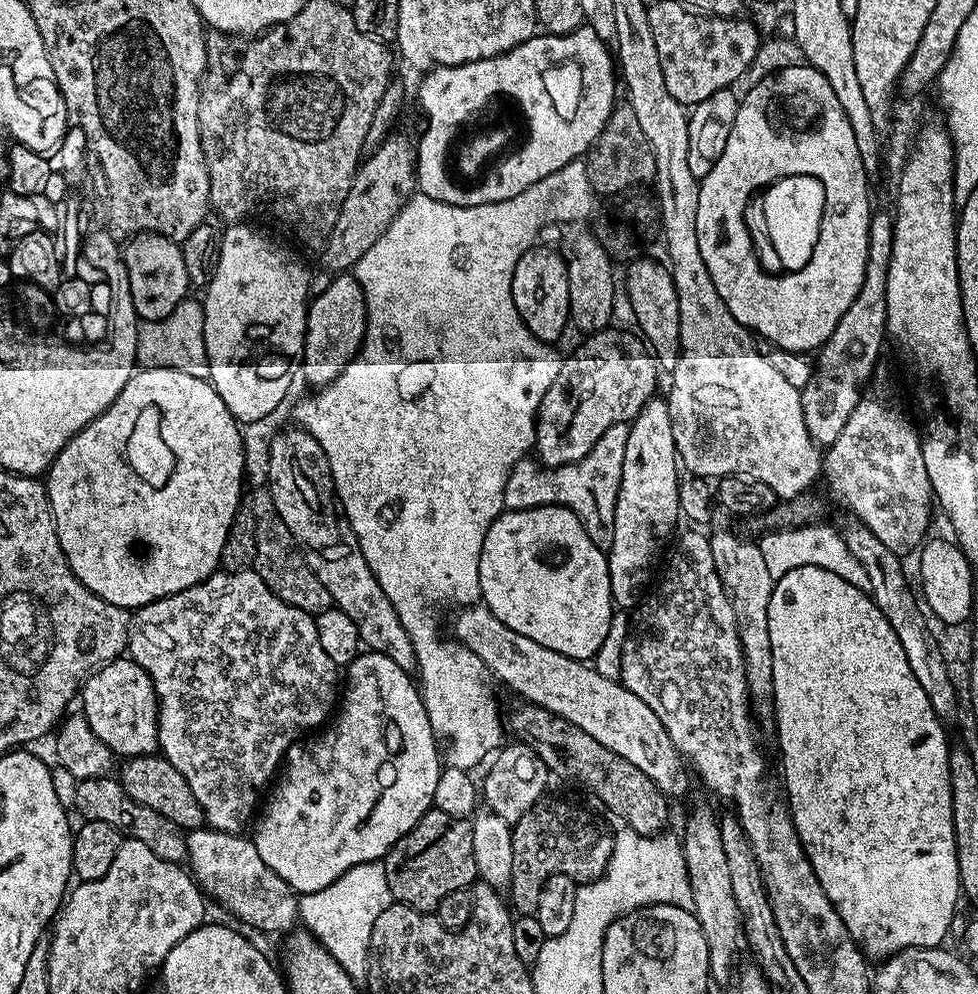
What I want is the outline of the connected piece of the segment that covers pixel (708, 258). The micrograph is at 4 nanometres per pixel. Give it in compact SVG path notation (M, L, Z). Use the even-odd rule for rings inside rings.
M804 64L802 66L793 66L789 69L782 69L780 72L774 73L762 79L754 90L747 94L744 100L740 101L740 109L734 118L734 130L730 130L730 138L726 142L726 150L722 150L722 158L718 158L718 162L714 162L714 170L710 170L710 174L706 174L703 180L699 181L700 189L698 190L698 214L697 214L697 234L698 234L698 250L702 250L702 262L706 262L706 266L710 270L710 278L714 282L714 286L718 290L718 294L722 298L722 302L726 302L726 306L730 310L730 314L734 314L734 318L739 324L751 330L757 337L765 336L769 341L769 345L785 348L791 352L799 352L801 354L808 354L819 349L821 344L825 344L830 338L830 334L834 334L834 326L838 326L838 322L842 318L842 314L846 314L846 310L850 310L850 302L854 302L854 298L858 294L858 290L862 290L862 278L866 270L866 254L868 253L868 231L870 230L870 222L874 215L874 207L868 201L868 187L870 181L864 167L862 166L862 158L858 154L858 142L854 142L854 130L850 128L850 122L846 118L846 114L842 110L842 106L838 102L838 98L834 98L834 90L830 90L830 82L826 82L826 78L821 72ZM794 175L810 175L818 180L824 187L825 202L824 202L824 232L822 236L842 236L842 256L836 254L834 260L828 264L826 260L820 260L820 270L810 270L810 282L808 278L804 278L802 286L780 286L780 282L776 286L766 286L766 276L763 274L756 274L756 272L744 272L748 268L732 268L734 266L734 252L732 252L732 236L741 236L742 234L749 234L750 224L746 219L750 207L752 195L756 191L767 189L777 180L785 179L788 176Z

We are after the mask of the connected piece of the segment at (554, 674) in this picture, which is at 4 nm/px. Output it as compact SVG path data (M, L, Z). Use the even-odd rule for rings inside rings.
M483 606L465 607L457 616L460 617L456 620L455 639L466 645L474 654L478 654L485 669L493 677L496 675L506 687L513 688L521 696L521 701L537 704L566 718L566 722L574 722L574 726L586 730L590 738L602 742L606 750L614 750L614 754L626 758L626 762L634 762L634 766L638 766L638 770L642 770L646 778L653 780L663 790L665 796L675 798L687 790L688 776L684 773L685 761L674 746L666 726L662 726L658 714L654 714L654 710L650 710L650 706L646 706L646 702L642 702L638 694L625 688L619 679L611 680L598 674L598 670L591 663L566 658L566 654L558 654L558 650L546 650L546 646L538 646L534 638L526 638L526 634L518 634L518 630L510 630L510 626L498 622L496 615Z

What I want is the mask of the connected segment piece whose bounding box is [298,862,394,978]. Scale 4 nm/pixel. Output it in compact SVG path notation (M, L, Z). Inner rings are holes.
M383 863L355 864L346 870L346 874L330 882L330 886L317 892L303 893L298 900L298 920L339 962L348 976L364 978L368 975L368 951L374 922L378 922L378 914L393 902Z

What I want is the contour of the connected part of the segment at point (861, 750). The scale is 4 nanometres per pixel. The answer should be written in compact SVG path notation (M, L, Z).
M798 566L794 570L790 570L790 574L786 574L782 579L775 581L770 594L768 617L770 618L770 642L772 643L772 653L774 654L774 694L776 695L774 701L774 725L776 724L776 732L780 735L780 756L784 759L784 788L788 791L786 807L790 813L794 830L802 842L804 852L810 858L810 866L814 866L814 874L818 878L822 890L826 890L826 898L830 898L830 902L836 905L842 922L846 922L846 930L850 930L850 934L857 944L869 957L880 956L879 958L887 958L895 956L896 953L907 948L941 947L945 943L944 939L949 939L952 931L952 920L958 914L956 903L961 903L962 900L960 871L958 870L958 858L956 857L956 839L954 838L954 822L952 821L950 740L944 737L944 728L940 725L943 724L941 717L936 715L934 706L930 706L930 698L926 694L926 690L922 690L921 684L918 683L918 678L914 678L914 674L910 670L910 662L906 662L906 650L902 650L902 642L898 642L898 634L894 634L890 622L886 622L882 610L878 610L878 606L872 601L869 593L864 592L858 586L850 586L850 582L846 582L846 578L838 578L838 574L830 574L830 570L822 570L822 566Z

